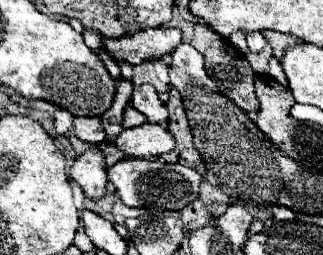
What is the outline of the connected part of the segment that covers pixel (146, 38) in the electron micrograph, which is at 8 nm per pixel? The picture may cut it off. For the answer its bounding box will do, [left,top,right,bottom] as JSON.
[104,28,182,66]

